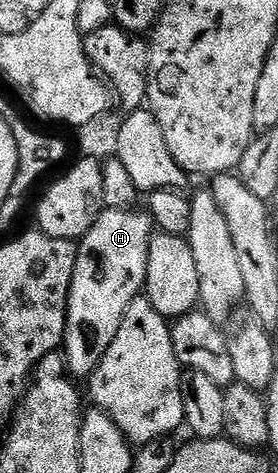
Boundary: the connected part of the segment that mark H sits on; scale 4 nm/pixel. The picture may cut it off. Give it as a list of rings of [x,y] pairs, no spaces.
[[[136,208],[102,209],[91,231],[87,231],[77,245],[75,275],[71,279],[63,346],[65,364],[74,378],[88,379],[95,371],[95,367],[99,367],[103,355],[107,355],[107,347],[111,347],[115,335],[119,332],[119,323],[123,323],[123,315],[127,307],[131,307],[133,300],[144,290],[147,275],[147,247],[153,238],[155,226],[148,212],[137,212]]]

